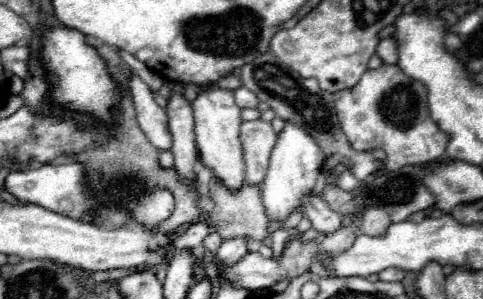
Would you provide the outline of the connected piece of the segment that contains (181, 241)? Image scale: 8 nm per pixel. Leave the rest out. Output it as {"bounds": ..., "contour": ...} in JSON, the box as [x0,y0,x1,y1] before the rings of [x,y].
{"bounds":[166,224,214,250],"contour":[[[192,224],[188,226],[188,230],[182,234],[182,236],[176,236],[174,232],[168,232],[166,238],[170,240],[170,244],[174,248],[192,248],[192,250],[198,250],[202,248],[202,240],[206,234],[214,232],[212,226],[206,226],[206,224]]]}

